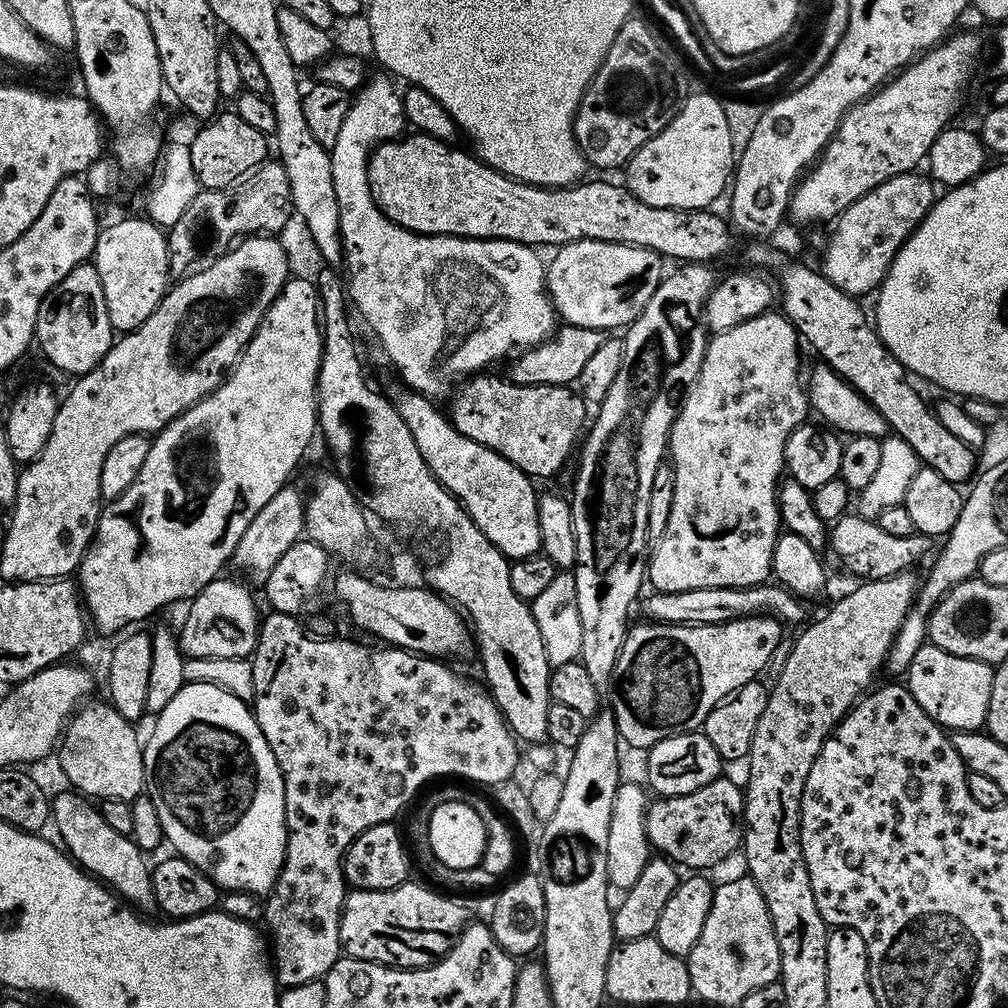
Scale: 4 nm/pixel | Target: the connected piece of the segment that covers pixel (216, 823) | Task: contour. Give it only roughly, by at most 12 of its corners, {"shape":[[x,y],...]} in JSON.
{"shape":[[188,682],[143,745],[171,851],[273,891],[284,779],[251,707]]}

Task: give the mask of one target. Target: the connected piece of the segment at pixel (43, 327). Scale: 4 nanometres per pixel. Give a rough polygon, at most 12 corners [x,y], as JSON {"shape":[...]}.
{"shape":[[95,263],[74,266],[38,310],[35,343],[79,378],[114,343]]}

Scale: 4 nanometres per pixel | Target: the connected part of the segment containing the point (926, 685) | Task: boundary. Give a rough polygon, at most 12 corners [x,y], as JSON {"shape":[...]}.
{"shape":[[931,642],[906,687],[945,730],[984,728],[993,669]]}

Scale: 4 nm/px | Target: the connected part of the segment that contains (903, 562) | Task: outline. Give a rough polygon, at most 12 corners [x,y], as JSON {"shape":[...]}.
{"shape":[[845,514],[830,549],[861,581],[915,569],[929,537],[886,534],[875,519]]}

